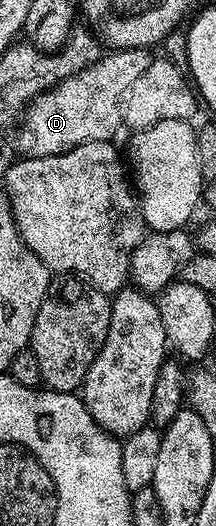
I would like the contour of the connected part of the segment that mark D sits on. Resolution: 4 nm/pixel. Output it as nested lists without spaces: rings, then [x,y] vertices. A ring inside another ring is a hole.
[[[146,48],[112,50],[101,55],[98,62],[41,92],[22,116],[26,128],[20,136],[26,151],[23,153],[31,159],[60,156],[86,141],[111,141],[124,124],[123,99],[151,61],[151,51]]]

